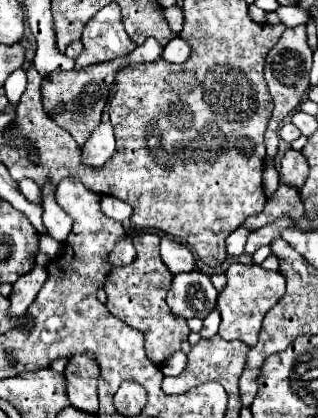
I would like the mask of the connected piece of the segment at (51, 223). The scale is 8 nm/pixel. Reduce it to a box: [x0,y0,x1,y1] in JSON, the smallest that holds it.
[41,181,73,243]

